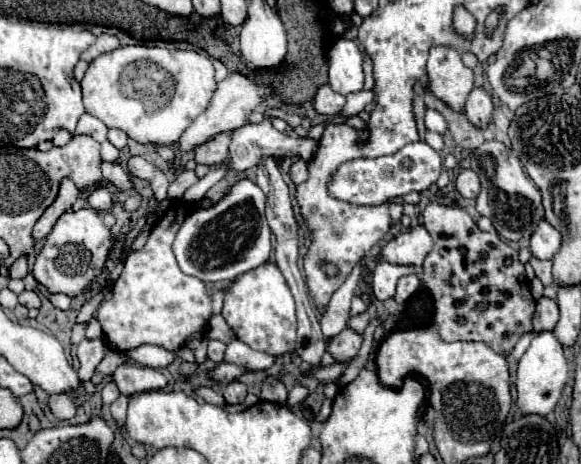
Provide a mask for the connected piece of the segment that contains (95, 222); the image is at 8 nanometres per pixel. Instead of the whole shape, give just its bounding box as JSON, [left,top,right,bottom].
[35,207,111,297]

